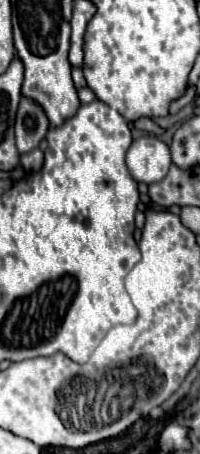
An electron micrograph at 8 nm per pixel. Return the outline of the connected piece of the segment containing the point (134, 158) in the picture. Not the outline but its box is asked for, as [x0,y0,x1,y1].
[126,136,170,182]

